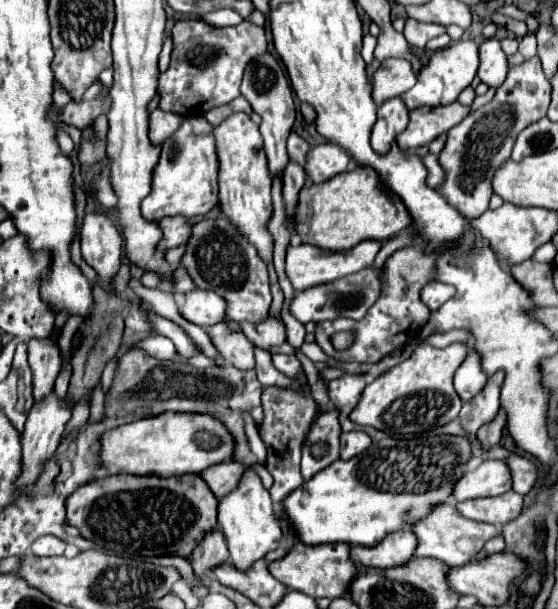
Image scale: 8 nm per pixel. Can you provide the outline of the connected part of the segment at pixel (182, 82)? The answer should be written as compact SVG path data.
M203 19L177 21L173 31L171 65L159 77L159 107L181 117L205 115L209 109L237 99L247 63L267 51L263 27L241 21L235 27L211 27Z

